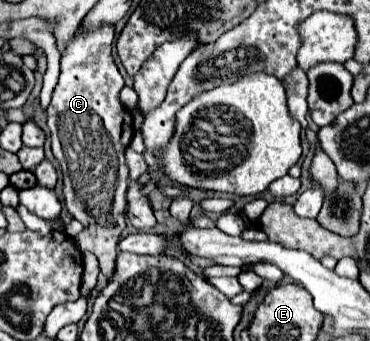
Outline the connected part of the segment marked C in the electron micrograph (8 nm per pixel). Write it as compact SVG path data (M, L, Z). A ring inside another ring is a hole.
M105 25L93 31L81 31L61 53L61 73L59 83L53 91L51 105L47 107L47 127L51 137L51 149L55 159L61 165L63 173L63 197L67 211L79 219L85 229L75 237L75 243L81 251L91 251L101 265L101 273L111 281L117 269L117 243L125 229L125 207L127 207L127 165L125 165L125 149L133 137L133 119L131 111L125 109L119 101L119 91L125 85L123 77L113 61L111 45L113 45L113 27Z

